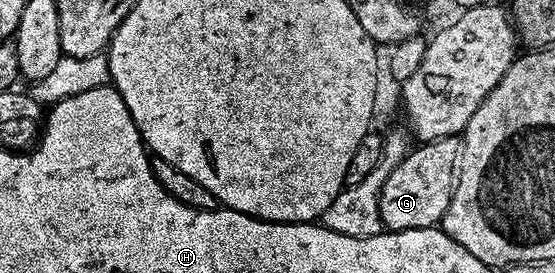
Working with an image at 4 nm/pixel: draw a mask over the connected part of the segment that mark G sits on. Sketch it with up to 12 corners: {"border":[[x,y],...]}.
{"border":[[461,144],[414,146],[379,193],[382,228],[438,226]]}

